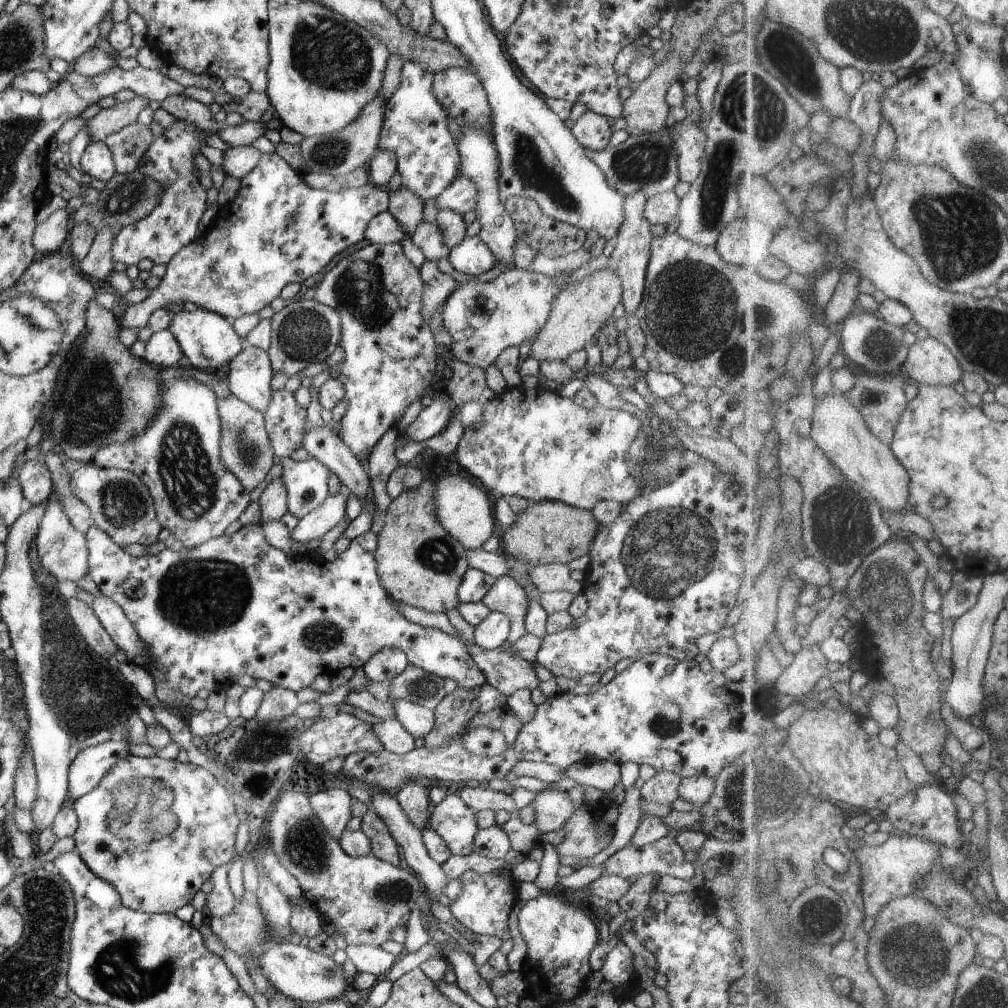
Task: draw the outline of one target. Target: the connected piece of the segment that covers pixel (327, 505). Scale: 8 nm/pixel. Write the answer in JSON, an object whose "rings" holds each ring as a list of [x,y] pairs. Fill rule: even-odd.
{"rings":[[[346,486],[329,494],[322,504],[319,504],[312,512],[299,518],[298,525],[290,532],[291,538],[298,542],[308,543],[315,538],[321,538],[334,528],[340,520],[344,520],[347,500],[351,492]]]}

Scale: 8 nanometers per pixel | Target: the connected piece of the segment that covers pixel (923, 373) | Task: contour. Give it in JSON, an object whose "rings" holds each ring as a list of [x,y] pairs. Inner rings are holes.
{"rings":[[[928,336],[911,346],[906,372],[921,385],[952,386],[965,376],[957,354],[939,338]]]}

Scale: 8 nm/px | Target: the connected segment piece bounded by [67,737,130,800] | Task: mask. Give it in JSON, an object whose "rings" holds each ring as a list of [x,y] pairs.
{"rings":[[[114,737],[99,745],[88,746],[75,754],[67,774],[70,796],[78,800],[94,790],[119,758],[130,755],[128,747],[128,742]]]}

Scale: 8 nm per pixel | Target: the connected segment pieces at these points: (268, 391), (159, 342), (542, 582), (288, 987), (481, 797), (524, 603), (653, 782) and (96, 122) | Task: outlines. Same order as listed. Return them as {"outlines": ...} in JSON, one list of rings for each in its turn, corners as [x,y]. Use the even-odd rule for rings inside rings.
{"outlines":[[[[244,346],[226,371],[231,394],[264,414],[273,399],[271,382],[275,373],[267,351]]],[[[170,329],[151,335],[145,344],[144,360],[161,369],[185,363],[182,349]]],[[[558,563],[536,565],[529,570],[529,577],[541,593],[568,591],[577,595],[583,592],[583,583],[572,578],[567,565]]],[[[290,942],[278,943],[264,952],[258,965],[267,978],[267,984],[274,986],[284,996],[297,1001],[315,1005],[322,1001],[342,998],[343,992],[351,989],[343,975],[342,966],[334,964],[333,958],[312,952],[308,946],[303,947]]],[[[465,786],[456,793],[466,806],[480,812],[484,809],[505,810],[515,816],[516,805],[514,795],[507,795],[501,791],[494,791],[489,788]]],[[[510,575],[496,579],[488,594],[481,600],[490,610],[505,614],[511,620],[511,629],[506,640],[512,644],[526,634],[525,616],[529,609],[529,596]]],[[[658,771],[641,788],[646,803],[670,805],[679,797],[681,778],[670,771]]],[[[135,96],[132,100],[117,101],[114,106],[102,109],[96,116],[86,121],[87,132],[92,142],[103,141],[108,135],[136,123],[138,113],[148,102],[148,99]]]]}

